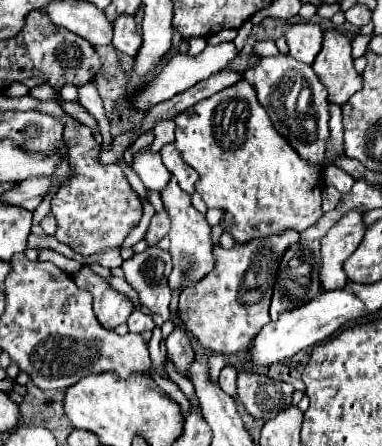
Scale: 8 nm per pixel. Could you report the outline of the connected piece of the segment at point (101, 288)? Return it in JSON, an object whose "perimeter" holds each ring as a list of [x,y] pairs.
{"perimeter":[[[88,265],[76,273],[74,281],[94,295],[94,313],[102,327],[114,329],[126,323],[126,319],[134,311],[134,305],[128,299],[128,295],[112,289],[110,283],[104,277],[96,275]]]}

